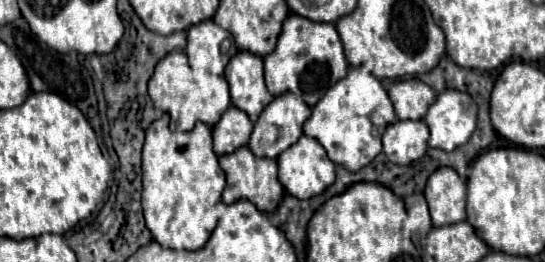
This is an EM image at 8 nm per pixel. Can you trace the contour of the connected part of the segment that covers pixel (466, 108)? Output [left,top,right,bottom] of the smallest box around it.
[424,89,478,151]

